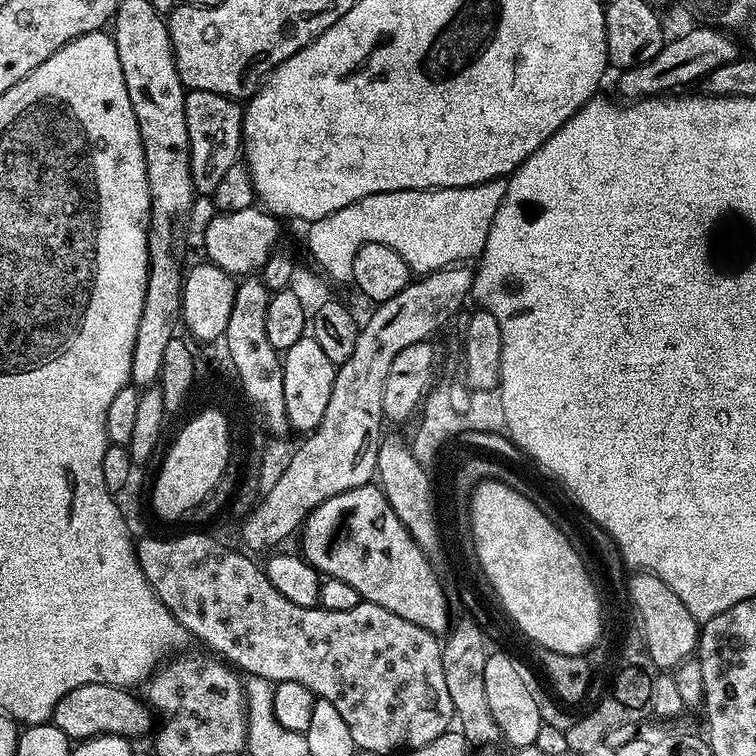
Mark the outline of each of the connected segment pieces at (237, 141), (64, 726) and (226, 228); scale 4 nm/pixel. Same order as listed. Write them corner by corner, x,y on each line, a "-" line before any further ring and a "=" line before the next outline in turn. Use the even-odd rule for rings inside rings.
191,90
184,101
190,134
192,178
196,182
197,193
201,197
211,197
218,190
218,184
226,178
226,172
241,159
244,108
231,96
214,94
210,90
=
114,684
78,686
62,697
58,706
54,706
51,723
56,724
72,742
90,740
94,736
135,738
146,735
148,731
149,735
154,728
154,713
139,695
136,697
132,692
135,691
=
253,206
246,210
237,212
220,212
204,228
204,252
207,263
226,270
233,278
243,278
259,273
265,262
277,251
280,240
281,221
273,216
271,212
260,206

